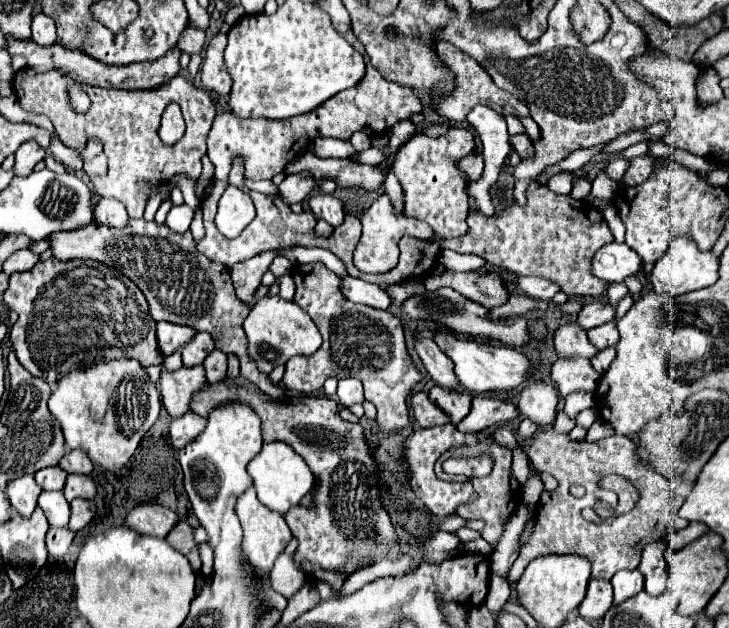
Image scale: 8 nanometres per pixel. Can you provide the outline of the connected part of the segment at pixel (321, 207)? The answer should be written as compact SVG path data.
M317 192L311 196L309 200L309 208L313 210L313 214L317 218L323 218L327 224L331 224L333 228L337 224L343 224L345 220L345 212L343 212L343 202L337 200L335 196L329 196L329 194L323 194L323 192Z

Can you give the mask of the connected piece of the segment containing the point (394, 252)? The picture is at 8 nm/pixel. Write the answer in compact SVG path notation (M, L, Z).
M381 194L373 206L369 210L363 212L361 216L361 224L363 224L363 236L361 236L361 242L357 244L355 248L355 266L363 272L373 272L373 274L381 274L381 272L387 272L391 270L395 264L397 264L397 258L399 258L399 248L397 248L397 242L403 238L403 236L417 236L421 240L433 240L433 232L429 230L427 224L419 222L419 220L413 220L413 218L405 218L405 214L401 216L395 216L393 214L393 208L391 208L391 200Z

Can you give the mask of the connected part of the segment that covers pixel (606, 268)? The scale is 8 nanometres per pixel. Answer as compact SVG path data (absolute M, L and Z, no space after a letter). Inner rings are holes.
M605 244L593 256L593 274L609 282L621 282L627 276L633 276L641 266L641 256L627 244Z

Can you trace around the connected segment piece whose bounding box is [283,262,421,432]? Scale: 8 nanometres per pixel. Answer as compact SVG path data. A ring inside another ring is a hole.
M299 264L293 278L297 290L293 300L311 316L323 336L321 348L313 356L295 356L285 364L283 388L295 392L317 392L327 378L357 378L363 382L365 400L377 406L377 422L385 432L397 432L409 424L407 394L421 380L403 340L403 328L397 316L387 310L375 310L365 304L345 300L341 278L325 264Z

